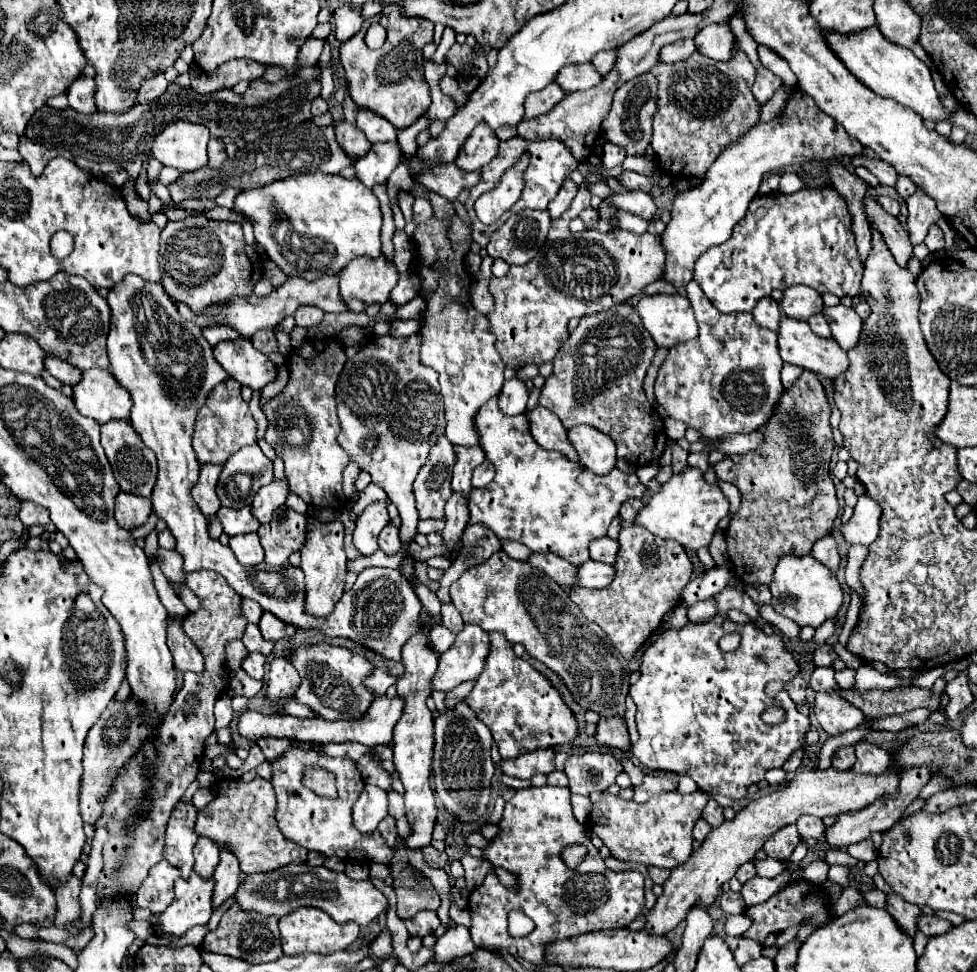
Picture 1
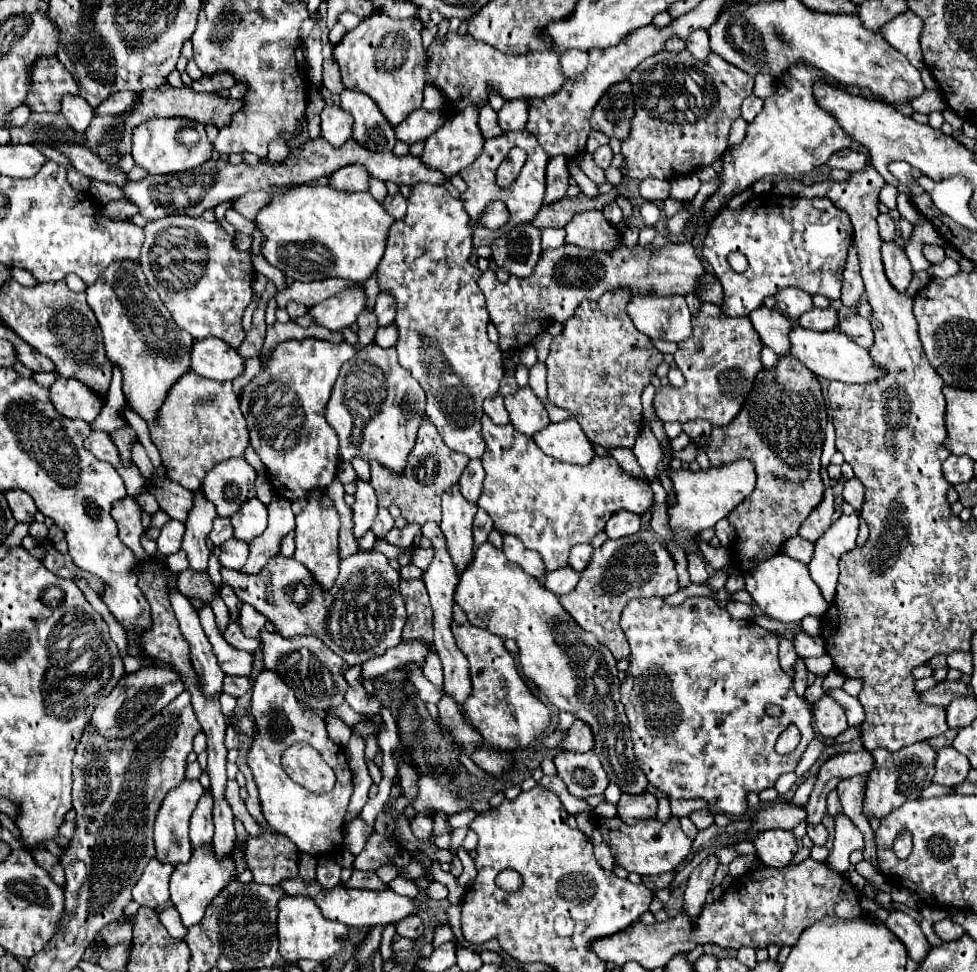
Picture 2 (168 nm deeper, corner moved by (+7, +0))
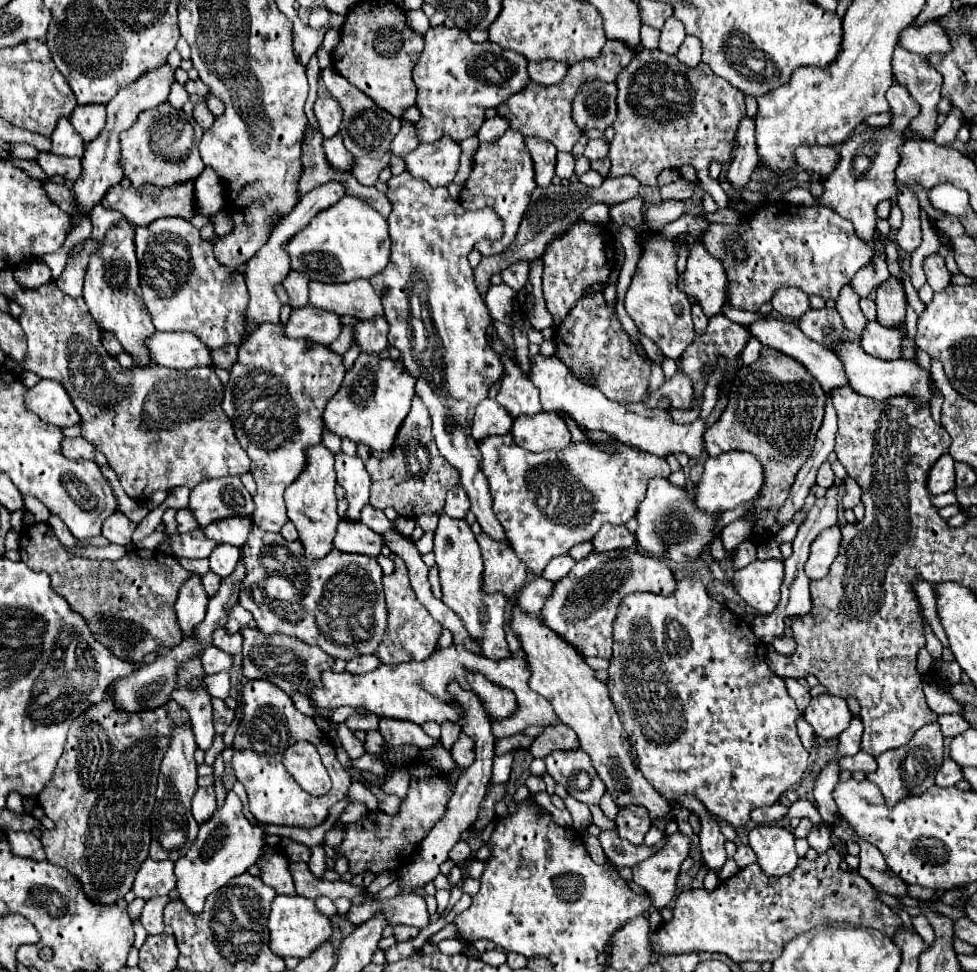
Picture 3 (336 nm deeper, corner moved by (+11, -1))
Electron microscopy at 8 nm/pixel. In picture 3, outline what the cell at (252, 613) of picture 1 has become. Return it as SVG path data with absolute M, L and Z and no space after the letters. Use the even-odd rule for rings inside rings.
M209 571L209 573L205 573L205 575L201 577L201 585L205 587L205 593L211 597L211 595L217 593L217 589L219 589L219 585L221 585L221 579L219 579L217 575L213 575L213 571Z

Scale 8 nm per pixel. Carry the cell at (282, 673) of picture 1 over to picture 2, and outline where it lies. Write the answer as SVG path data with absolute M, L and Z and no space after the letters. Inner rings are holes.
M261 670L261 674L253 682L253 696L251 696L251 714L259 726L259 736L249 744L249 758L247 764L253 770L261 810L267 824L287 836L301 852L311 856L325 856L343 846L343 826L349 798L353 794L353 774L347 764L347 756L341 746L333 744L327 736L325 720L307 708L301 708L293 690L281 682L281 676L275 670ZM295 742L309 742L317 748L325 762L333 768L337 782L329 794L313 794L307 792L303 786L295 784L285 770L281 768L281 754Z

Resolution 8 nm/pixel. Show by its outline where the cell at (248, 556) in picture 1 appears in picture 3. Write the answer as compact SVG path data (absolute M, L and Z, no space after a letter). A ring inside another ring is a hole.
M217 545L215 551L209 557L211 571L215 575L219 575L221 579L225 579L235 571L235 565L237 565L239 557L241 557L241 553L239 553L237 547L233 547L233 545Z

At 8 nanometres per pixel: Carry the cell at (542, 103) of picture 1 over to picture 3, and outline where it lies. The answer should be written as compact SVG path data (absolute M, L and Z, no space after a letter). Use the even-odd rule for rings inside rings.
M493 117L493 119L487 119L483 125L481 125L481 129L479 129L479 133L477 133L477 139L481 141L481 143L489 143L489 141L493 141L493 139L499 139L505 131L509 129L509 123L507 123L507 119L503 119L503 117Z

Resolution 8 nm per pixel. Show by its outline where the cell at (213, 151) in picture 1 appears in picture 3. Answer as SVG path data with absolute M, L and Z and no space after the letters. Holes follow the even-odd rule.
M199 103L199 105L195 105L193 119L195 119L195 121L201 125L201 129L203 129L203 131L207 131L207 129L213 125L213 121L215 121L215 117L211 115L211 111L207 109L207 105L205 105L205 103Z

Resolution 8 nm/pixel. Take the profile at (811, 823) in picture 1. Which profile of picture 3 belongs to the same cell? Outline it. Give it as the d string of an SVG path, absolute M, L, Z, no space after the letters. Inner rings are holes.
M819 823L811 829L809 837L807 837L809 845L817 851L817 853L825 853L831 847L831 827L825 823Z

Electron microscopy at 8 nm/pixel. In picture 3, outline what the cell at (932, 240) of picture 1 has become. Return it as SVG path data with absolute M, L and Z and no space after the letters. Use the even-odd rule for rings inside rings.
M929 255L925 261L923 261L923 271L927 275L927 283L931 285L931 289L935 293L939 291L945 291L951 283L951 273L947 271L945 267L945 261L941 255Z

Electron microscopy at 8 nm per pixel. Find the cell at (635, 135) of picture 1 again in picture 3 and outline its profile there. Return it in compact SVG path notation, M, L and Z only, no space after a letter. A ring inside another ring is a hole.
M589 81L583 83L573 99L573 121L579 129L599 129L605 131L613 125L617 115L617 87L615 83Z

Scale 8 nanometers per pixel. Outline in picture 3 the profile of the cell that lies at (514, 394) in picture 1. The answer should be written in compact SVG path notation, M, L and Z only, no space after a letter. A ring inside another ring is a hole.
M485 399L475 409L471 435L479 443L485 437L509 433L511 425L513 425L513 419L509 417L509 413L501 405L495 399Z

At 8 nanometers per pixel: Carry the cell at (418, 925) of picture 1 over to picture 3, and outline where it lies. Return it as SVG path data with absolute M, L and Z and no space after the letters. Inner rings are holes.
M397 925L393 929L395 929L395 939L397 941L409 941L409 939L417 937L417 933L419 933L415 927L405 927L405 925Z

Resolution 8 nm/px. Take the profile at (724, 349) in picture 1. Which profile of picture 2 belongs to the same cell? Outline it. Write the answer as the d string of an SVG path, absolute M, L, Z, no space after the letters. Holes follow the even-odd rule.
M703 302L699 312L693 314L693 334L689 340L681 342L673 354L675 364L685 376L685 386L661 386L655 392L653 406L661 422L681 422L687 420L707 420L711 426L727 426L737 418L749 390L753 388L755 376L763 370L761 350L763 342L757 338L751 320L723 316L719 306Z

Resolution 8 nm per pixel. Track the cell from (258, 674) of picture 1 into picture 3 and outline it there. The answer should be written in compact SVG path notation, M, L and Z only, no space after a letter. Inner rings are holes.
M207 647L203 651L203 669L207 675L213 675L213 673L219 673L219 671L229 671L233 661L231 661L231 655L227 655L225 651L219 651L217 647Z

